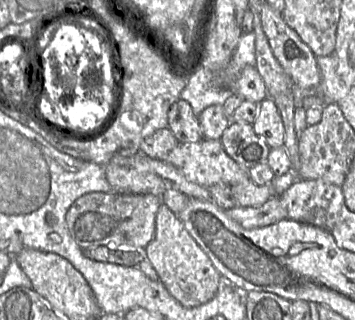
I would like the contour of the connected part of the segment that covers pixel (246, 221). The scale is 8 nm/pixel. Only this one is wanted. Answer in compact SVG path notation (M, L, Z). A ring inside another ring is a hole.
M279 196L272 197L259 207L235 206L225 212L245 229L265 227L287 219L287 209Z

